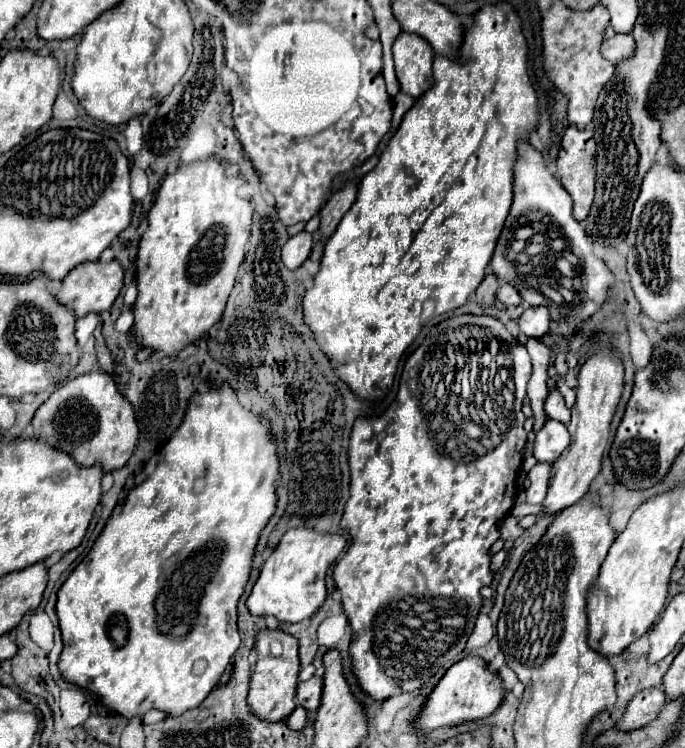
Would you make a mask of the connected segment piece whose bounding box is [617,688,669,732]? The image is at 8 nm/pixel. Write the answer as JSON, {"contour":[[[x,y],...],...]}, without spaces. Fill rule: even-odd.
{"contour":[[[649,688],[649,690],[639,692],[627,704],[623,718],[617,722],[617,728],[625,730],[625,732],[643,728],[645,724],[649,724],[649,720],[657,718],[657,712],[661,712],[661,708],[667,702],[669,702],[669,698],[665,696],[665,690],[661,690],[661,688]]]}

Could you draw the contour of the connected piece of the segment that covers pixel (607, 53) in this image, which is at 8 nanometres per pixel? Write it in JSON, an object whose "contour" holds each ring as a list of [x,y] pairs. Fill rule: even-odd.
{"contour":[[[615,34],[613,38],[603,40],[601,56],[607,58],[609,62],[619,62],[633,54],[633,46],[635,46],[635,40],[631,34]]]}

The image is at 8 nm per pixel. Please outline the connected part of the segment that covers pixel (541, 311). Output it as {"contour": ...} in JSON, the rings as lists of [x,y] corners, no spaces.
{"contour":[[[531,306],[519,318],[521,334],[533,338],[543,338],[549,332],[549,324],[551,324],[551,316],[549,316],[549,308],[545,306]]]}

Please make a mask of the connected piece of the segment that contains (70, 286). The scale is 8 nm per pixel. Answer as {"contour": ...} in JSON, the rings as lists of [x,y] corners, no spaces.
{"contour":[[[109,260],[109,262],[85,262],[79,264],[77,268],[73,268],[65,278],[63,278],[63,286],[57,292],[57,300],[69,308],[75,310],[75,316],[81,318],[89,312],[105,312],[111,308],[111,304],[115,302],[117,294],[121,292],[123,286],[123,266],[119,260]]]}

